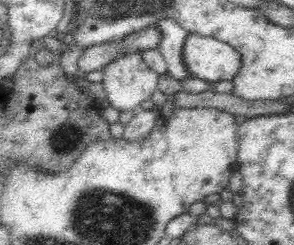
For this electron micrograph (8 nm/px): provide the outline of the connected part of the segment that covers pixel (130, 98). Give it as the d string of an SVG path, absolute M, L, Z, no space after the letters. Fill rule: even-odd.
M141 55L118 56L103 71L104 99L119 112L131 111L134 115L150 106L150 98L159 90L159 75L142 61Z

